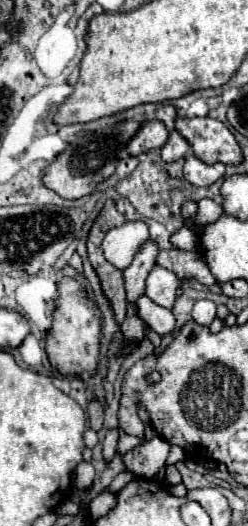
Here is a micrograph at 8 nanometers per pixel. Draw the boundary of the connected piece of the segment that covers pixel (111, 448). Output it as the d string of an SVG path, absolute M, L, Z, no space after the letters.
M109 430L107 436L105 436L105 440L103 440L103 458L105 458L107 464L117 454L117 440L119 440L119 436L121 436L121 430Z

